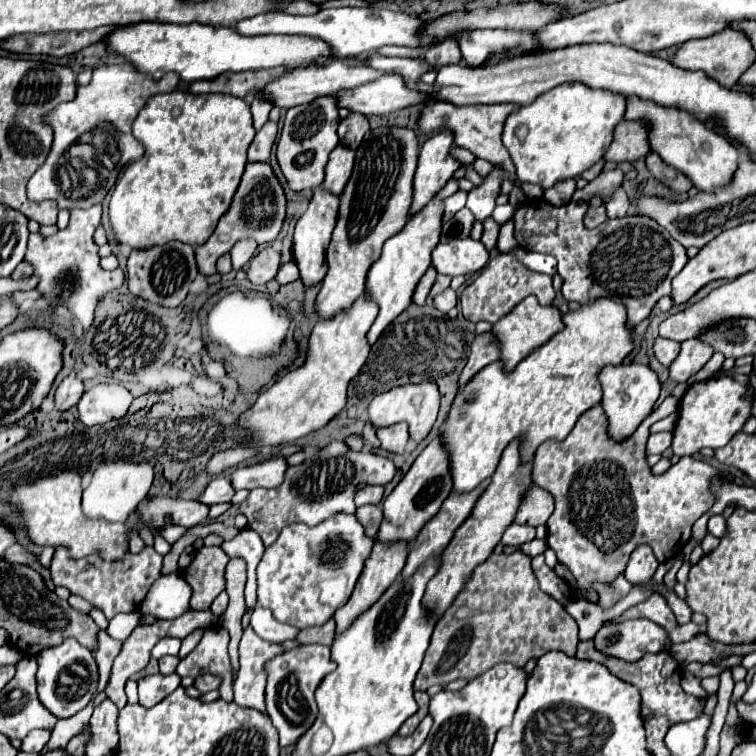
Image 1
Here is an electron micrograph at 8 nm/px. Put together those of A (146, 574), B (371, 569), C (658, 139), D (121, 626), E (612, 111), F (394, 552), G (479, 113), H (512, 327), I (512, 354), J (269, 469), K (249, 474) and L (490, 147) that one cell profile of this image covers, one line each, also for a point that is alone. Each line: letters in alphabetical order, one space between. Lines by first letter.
A
B F
C
D
E
G L
H I
J K

